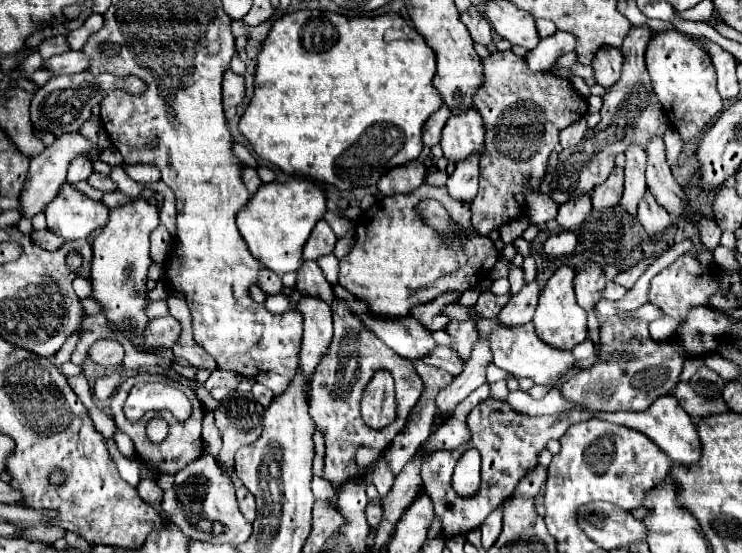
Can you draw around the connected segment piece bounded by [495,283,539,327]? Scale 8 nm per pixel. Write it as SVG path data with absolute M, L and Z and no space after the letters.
M537 283L525 285L515 297L509 299L509 303L499 311L495 319L499 319L499 323L507 323L507 327L529 323L537 307L537 297L539 297L539 285Z

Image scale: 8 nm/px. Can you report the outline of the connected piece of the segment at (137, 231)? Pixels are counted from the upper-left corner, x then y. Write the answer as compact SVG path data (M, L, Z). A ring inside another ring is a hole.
M137 195L127 205L113 207L109 215L109 223L95 237L93 261L91 261L93 297L105 307L109 321L125 323L141 329L149 323L143 311L143 301L147 297L145 273L151 265L149 235L157 225L159 225L157 203L149 203L143 195Z

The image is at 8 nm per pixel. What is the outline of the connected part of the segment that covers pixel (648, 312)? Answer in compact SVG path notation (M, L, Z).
M649 302L642 305L637 310L619 313L619 318L621 320L624 320L626 318L637 318L643 319L649 323L663 316L664 316L663 311L661 311L661 309L659 309L657 306Z

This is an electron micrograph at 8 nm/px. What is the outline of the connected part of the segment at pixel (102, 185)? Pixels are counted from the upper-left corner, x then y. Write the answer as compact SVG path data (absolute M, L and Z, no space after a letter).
M97 171L91 173L91 177L87 179L87 183L89 183L91 187L99 189L99 191L115 191L115 189L117 189L117 183L115 183L113 179L109 179L109 177L105 177L105 175L97 173Z

